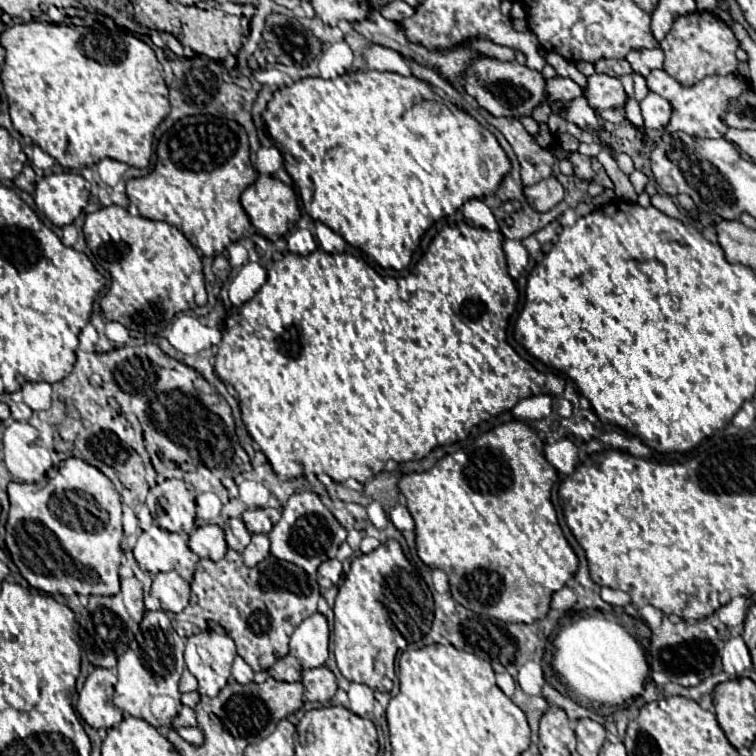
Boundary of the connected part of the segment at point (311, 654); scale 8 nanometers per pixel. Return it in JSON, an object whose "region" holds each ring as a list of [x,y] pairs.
{"region":[[[316,612],[302,620],[302,624],[290,636],[290,652],[300,660],[304,668],[318,668],[324,666],[328,658],[328,640],[328,620]]]}

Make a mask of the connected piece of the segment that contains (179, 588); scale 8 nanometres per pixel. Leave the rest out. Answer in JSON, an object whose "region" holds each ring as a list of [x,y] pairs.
{"region":[[[174,570],[158,572],[154,576],[150,594],[160,600],[162,610],[170,610],[170,612],[178,614],[190,602],[190,584]]]}

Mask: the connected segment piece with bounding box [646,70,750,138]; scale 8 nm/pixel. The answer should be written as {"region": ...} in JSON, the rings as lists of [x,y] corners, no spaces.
{"region":[[[654,70],[650,72],[646,82],[652,92],[666,98],[674,108],[672,118],[664,128],[664,132],[686,132],[688,136],[710,136],[710,138],[720,138],[728,132],[728,124],[722,120],[726,116],[726,108],[730,106],[730,102],[742,96],[742,92],[750,90],[748,80],[736,72],[726,76],[706,76],[698,84],[684,86],[684,84],[678,84],[678,80],[674,80],[664,70]]]}

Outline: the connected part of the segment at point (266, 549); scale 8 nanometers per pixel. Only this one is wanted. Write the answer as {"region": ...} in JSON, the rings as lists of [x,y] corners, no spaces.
{"region":[[[252,534],[252,542],[242,552],[242,558],[244,558],[246,566],[254,566],[254,564],[262,562],[268,554],[270,554],[270,540],[268,540],[268,536],[266,534]]]}

